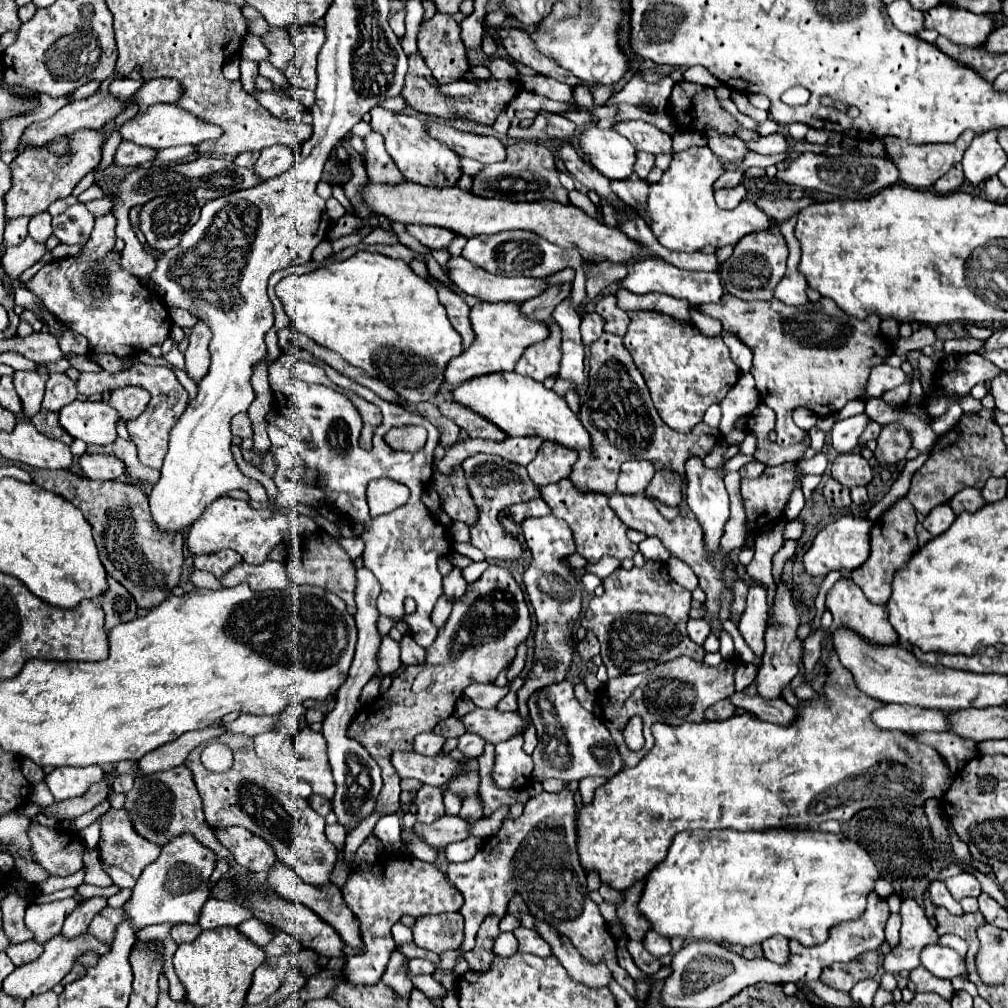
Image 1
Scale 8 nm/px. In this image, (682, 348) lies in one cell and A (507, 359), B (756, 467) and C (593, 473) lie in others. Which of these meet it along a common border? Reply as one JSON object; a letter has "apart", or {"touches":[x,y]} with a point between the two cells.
{"A":"apart","B":"apart","C":{"touches":[650,395]}}

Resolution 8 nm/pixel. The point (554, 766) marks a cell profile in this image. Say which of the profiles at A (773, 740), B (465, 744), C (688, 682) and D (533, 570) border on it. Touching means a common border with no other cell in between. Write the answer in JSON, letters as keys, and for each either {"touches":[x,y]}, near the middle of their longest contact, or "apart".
{"A":{"touches":[615,774]},"B":"apart","C":{"touches":[613,741]},"D":{"touches":[529,698]}}

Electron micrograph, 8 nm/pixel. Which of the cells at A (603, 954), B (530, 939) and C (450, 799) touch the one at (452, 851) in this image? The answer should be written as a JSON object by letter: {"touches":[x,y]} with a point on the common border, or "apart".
{"A":{"touches":[470,857]},"B":"apart","C":"apart"}

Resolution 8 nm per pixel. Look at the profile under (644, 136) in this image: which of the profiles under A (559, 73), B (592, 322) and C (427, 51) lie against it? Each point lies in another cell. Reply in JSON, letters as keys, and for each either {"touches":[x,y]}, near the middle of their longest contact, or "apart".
{"A":"apart","B":"apart","C":"apart"}

